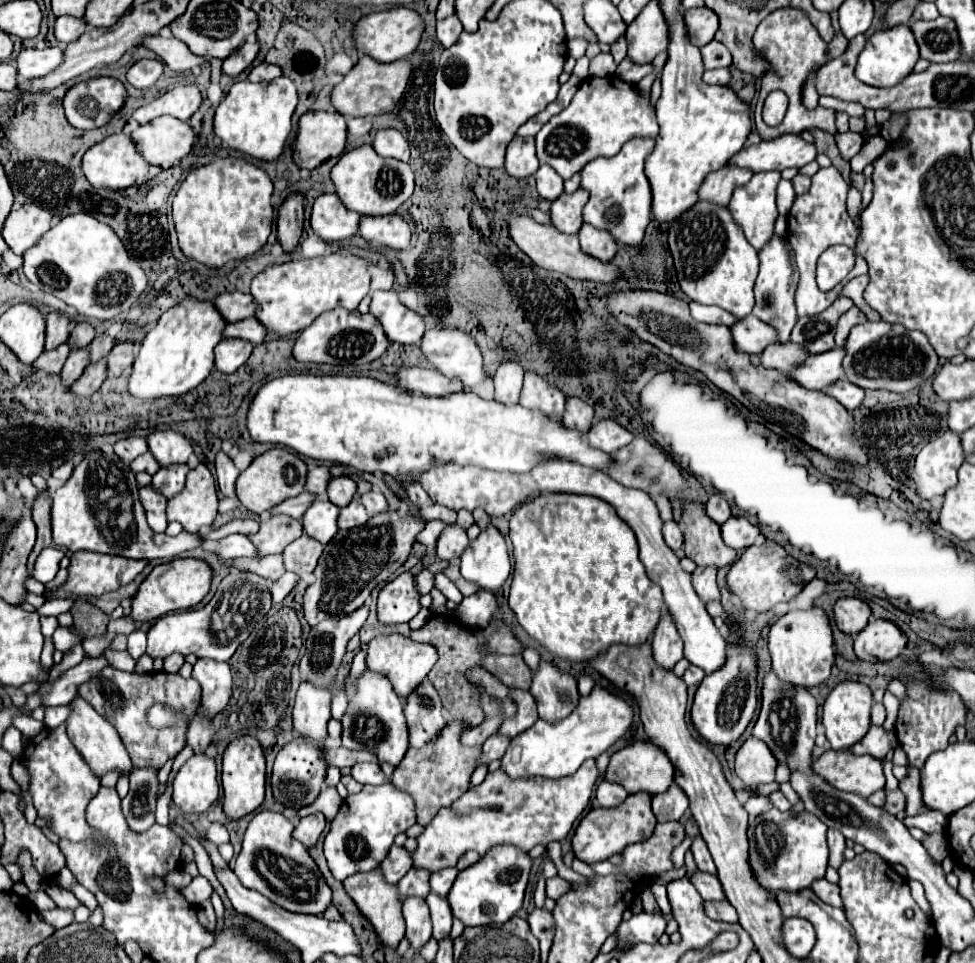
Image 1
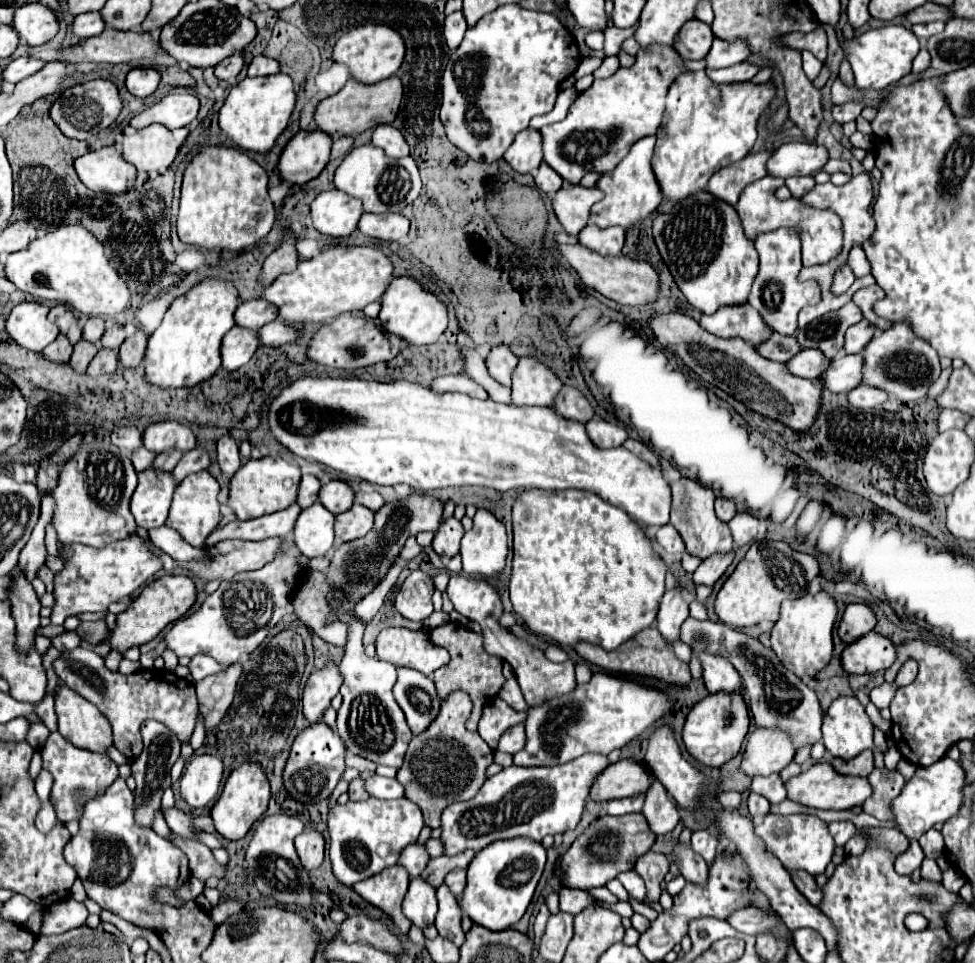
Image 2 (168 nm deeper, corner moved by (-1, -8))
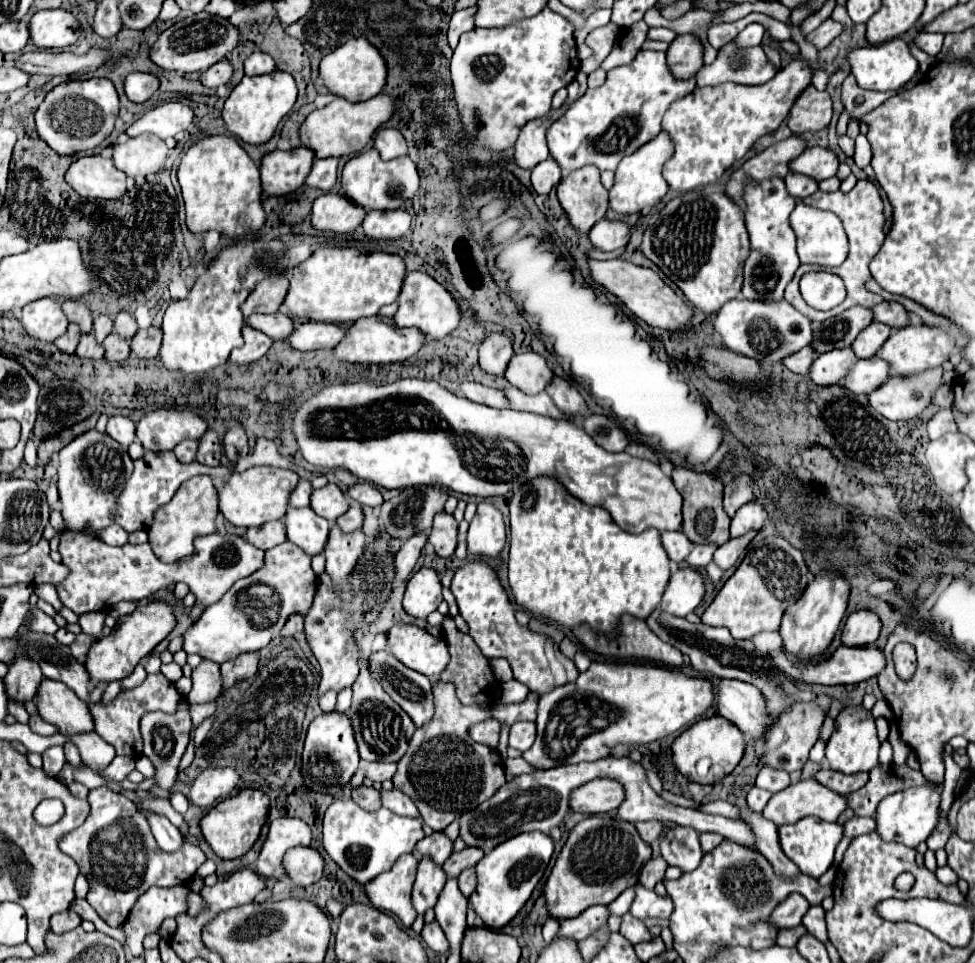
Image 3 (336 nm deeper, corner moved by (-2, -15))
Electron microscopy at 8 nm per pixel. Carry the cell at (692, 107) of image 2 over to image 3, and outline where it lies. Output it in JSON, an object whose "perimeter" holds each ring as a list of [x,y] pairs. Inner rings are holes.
{"perimeter":[[[796,58],[762,86],[706,86],[694,88],[692,94],[674,100],[662,120],[662,130],[668,132],[674,144],[674,154],[664,164],[662,172],[670,190],[682,194],[722,178],[734,162],[746,156],[760,136],[774,132],[782,124],[794,100],[810,84],[810,80],[812,72],[808,62]]]}

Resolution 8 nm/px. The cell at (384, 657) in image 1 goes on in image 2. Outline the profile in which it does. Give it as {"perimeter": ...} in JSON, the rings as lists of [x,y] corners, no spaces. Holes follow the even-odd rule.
{"perimeter":[[[403,627],[383,629],[375,641],[377,657],[391,661],[397,667],[411,667],[423,675],[431,675],[447,665],[449,653],[445,647],[433,645],[427,631],[411,631]]]}

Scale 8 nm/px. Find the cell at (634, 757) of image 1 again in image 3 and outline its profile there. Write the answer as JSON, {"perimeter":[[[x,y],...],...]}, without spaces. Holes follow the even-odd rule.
{"perimeter":[[[598,778],[572,792],[572,810],[584,814],[604,814],[624,802],[624,786],[616,780]]]}

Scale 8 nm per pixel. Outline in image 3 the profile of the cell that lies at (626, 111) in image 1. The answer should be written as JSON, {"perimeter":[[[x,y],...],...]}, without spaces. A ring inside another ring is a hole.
{"perimeter":[[[640,50],[638,56],[626,64],[626,66],[618,66],[612,68],[608,72],[606,84],[602,84],[600,88],[594,90],[586,90],[586,94],[576,100],[572,104],[572,108],[568,108],[564,112],[564,116],[560,116],[546,132],[546,140],[548,140],[548,148],[550,148],[550,156],[558,162],[558,166],[562,168],[564,174],[570,174],[574,170],[580,170],[584,166],[596,166],[600,172],[604,170],[616,170],[620,160],[624,156],[634,154],[640,146],[644,146],[646,142],[650,142],[652,138],[656,138],[660,134],[660,122],[664,112],[668,110],[668,106],[676,100],[686,96],[688,92],[692,92],[696,88],[696,78],[686,78],[686,80],[678,80],[674,78],[674,74],[668,68],[666,62],[666,52],[650,52],[650,50]]]}

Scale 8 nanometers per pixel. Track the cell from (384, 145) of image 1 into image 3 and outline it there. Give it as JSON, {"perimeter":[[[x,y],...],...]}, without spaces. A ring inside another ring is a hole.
{"perimeter":[[[380,128],[374,136],[374,148],[380,152],[382,160],[394,160],[408,154],[404,136],[394,128]]]}

